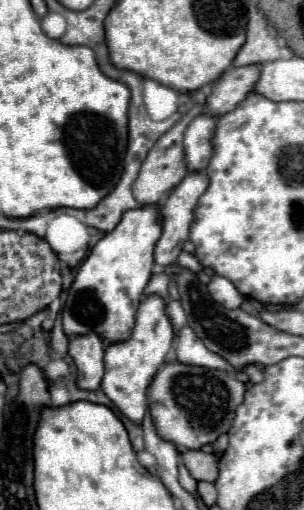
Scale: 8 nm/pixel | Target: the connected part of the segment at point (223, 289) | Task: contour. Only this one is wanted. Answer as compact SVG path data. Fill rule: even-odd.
M213 276L207 288L209 288L213 300L217 300L221 306L231 308L231 310L233 310L233 308L239 308L239 306L243 304L243 300L245 300L245 298L237 292L237 288L235 288L229 280L225 280L223 276Z

